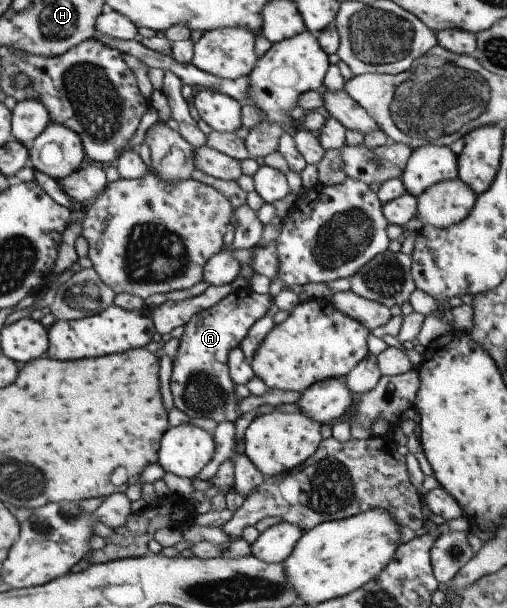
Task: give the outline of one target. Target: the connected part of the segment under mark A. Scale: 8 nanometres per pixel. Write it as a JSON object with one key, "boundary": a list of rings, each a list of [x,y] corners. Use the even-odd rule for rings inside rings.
{"boundary":[[[249,286],[233,290],[212,307],[197,311],[184,326],[179,337],[177,353],[172,357],[169,389],[172,405],[189,417],[207,418],[215,423],[234,423],[242,414],[240,398],[235,395],[229,378],[227,357],[231,349],[239,347],[249,328],[271,307],[270,294],[258,295]]]}

